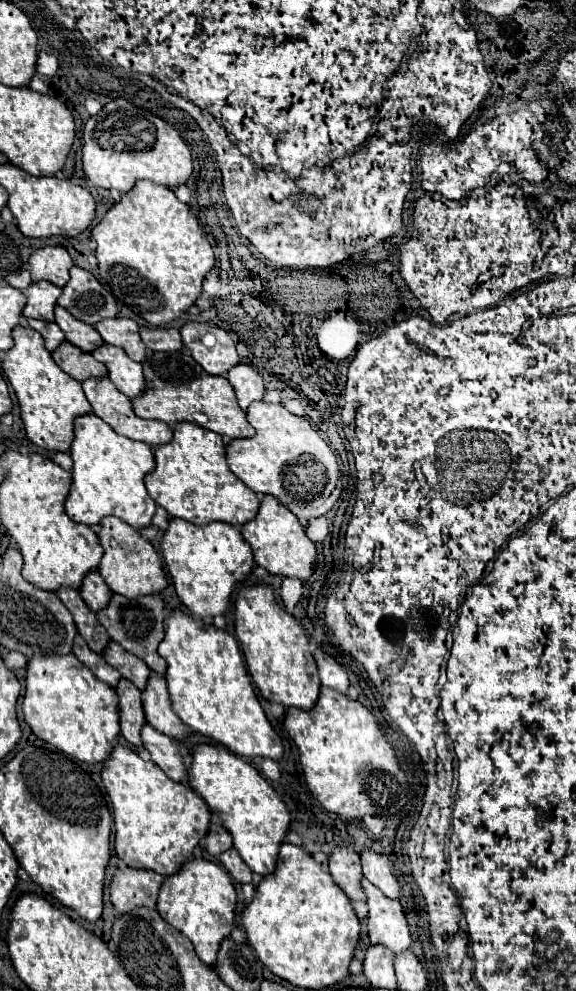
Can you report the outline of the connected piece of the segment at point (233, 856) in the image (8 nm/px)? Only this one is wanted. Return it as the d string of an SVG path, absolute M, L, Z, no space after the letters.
M229 849L225 853L221 853L219 863L223 865L223 869L237 881L237 883L249 883L253 873L251 869L245 865L245 861L239 857L237 849Z

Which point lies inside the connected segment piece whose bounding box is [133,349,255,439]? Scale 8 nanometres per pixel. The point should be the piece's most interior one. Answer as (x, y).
(177, 390)

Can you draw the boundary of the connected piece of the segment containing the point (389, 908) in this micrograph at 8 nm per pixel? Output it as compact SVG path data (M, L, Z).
M363 879L363 889L367 893L367 907L369 907L367 929L371 945L385 945L393 953L407 951L413 939L401 903L385 897L367 879Z

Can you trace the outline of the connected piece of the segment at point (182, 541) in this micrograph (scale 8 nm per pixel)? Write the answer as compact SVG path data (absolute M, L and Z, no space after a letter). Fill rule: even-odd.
M171 519L159 547L179 599L199 619L225 615L235 585L243 583L255 567L253 553L249 543L241 537L241 531L219 521L193 525L181 519Z

